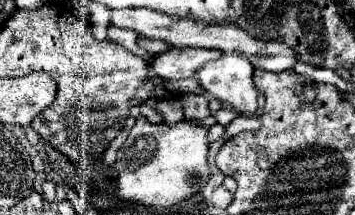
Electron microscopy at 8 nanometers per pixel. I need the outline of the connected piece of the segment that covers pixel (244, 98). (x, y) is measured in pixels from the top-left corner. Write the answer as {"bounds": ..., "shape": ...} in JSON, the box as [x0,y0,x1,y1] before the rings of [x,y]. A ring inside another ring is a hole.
{"bounds":[197,51,257,115],"shape":[[[241,51],[223,53],[219,59],[207,61],[197,71],[197,77],[205,91],[233,105],[241,115],[253,115],[257,111],[253,65]]]}

